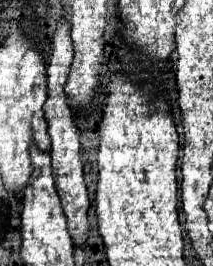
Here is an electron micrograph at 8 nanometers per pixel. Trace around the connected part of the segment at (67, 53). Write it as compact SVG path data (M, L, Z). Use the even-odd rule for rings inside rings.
M65 18L59 20L55 38L53 38L53 54L49 60L47 68L47 102L43 106L49 136L51 136L51 166L53 166L53 178L55 178L55 188L59 192L65 218L67 218L67 228L73 238L75 248L85 248L87 234L89 234L89 222L87 222L87 208L89 208L89 196L83 180L83 162L81 162L81 142L79 142L79 128L73 118L73 110L69 108L69 98L65 94L65 82L69 74L73 58L73 46L69 38L69 22Z

